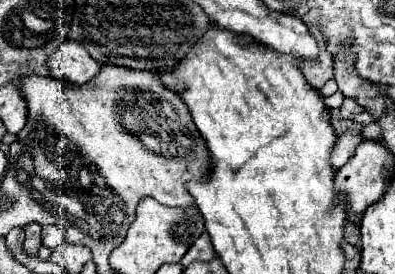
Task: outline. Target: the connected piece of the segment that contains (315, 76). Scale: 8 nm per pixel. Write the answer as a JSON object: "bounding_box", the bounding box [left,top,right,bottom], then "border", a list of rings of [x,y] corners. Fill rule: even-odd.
{"bounding_box":[301,26,334,90],"border":[[[308,26],[311,35],[317,40],[320,49],[319,60],[309,60],[301,66],[302,72],[308,82],[320,90],[324,84],[334,78],[333,59],[326,50],[325,37],[316,26]]]}

